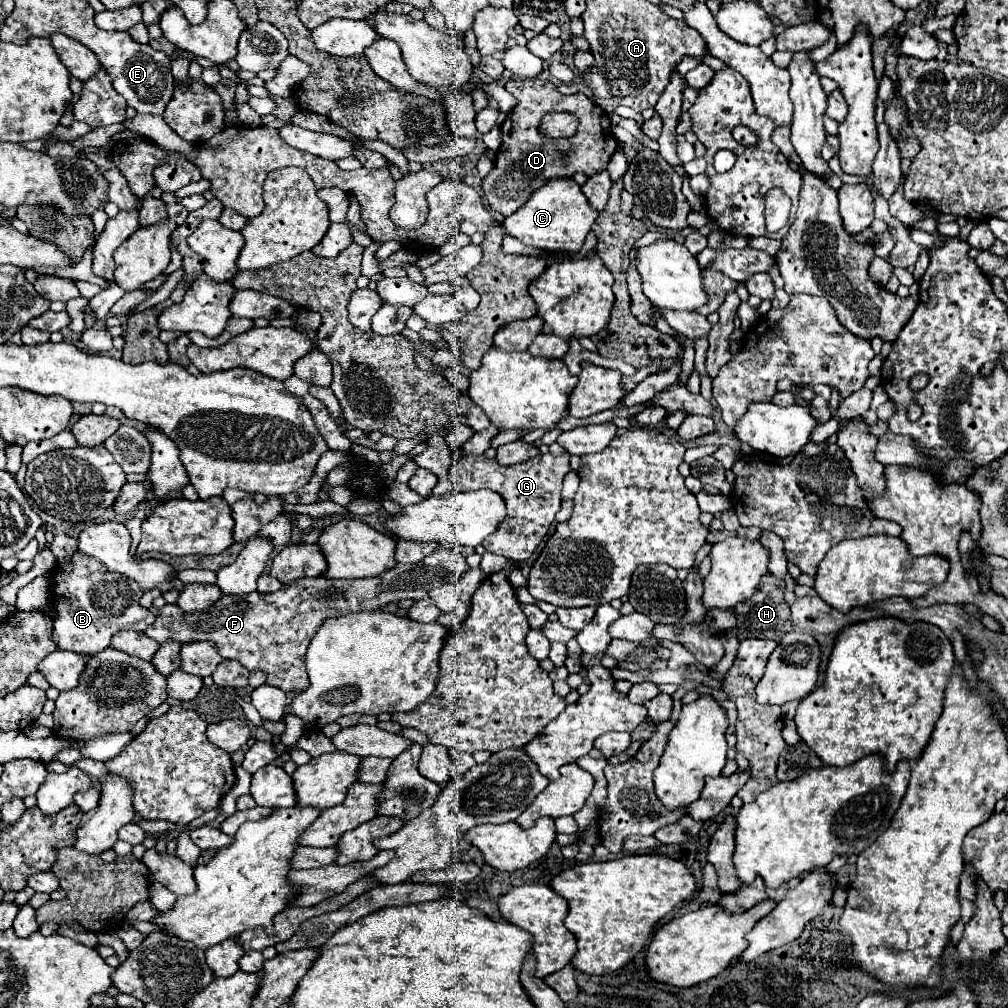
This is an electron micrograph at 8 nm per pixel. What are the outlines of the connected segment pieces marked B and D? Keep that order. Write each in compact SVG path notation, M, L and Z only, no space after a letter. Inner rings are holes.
M75 552L69 562L61 562L61 564L53 570L53 574L51 574L51 598L53 598L53 608L55 608L55 612L57 612L57 614L53 616L53 632L51 632L51 638L53 638L55 646L57 646L59 650L71 650L71 652L77 652L77 654L81 654L81 656L91 656L91 654L97 654L97 652L105 650L105 648L109 646L113 634L117 634L119 630L139 630L139 632L143 632L147 626L151 626L151 624L155 622L155 616L153 616L147 608L143 608L143 606L139 604L139 598L141 598L141 596L143 596L143 590L139 588L139 584L135 584L135 580L127 580L125 576L119 576L117 572L107 572L107 568L103 568L103 564L99 564L99 560L91 560L91 556L83 556L81 552Z
M513 78L505 84L507 92L511 92L517 100L515 108L509 112L507 120L501 124L501 148L495 154L493 170L483 178L483 196L491 210L501 216L513 214L521 208L529 196L547 184L551 178L569 178L575 172L585 172L593 176L601 172L613 152L617 150L617 140L611 130L609 116L593 104L585 94L563 96L555 90L555 84L549 80L523 80ZM547 112L571 112L579 118L579 132L567 140L547 140L537 132L541 116Z

